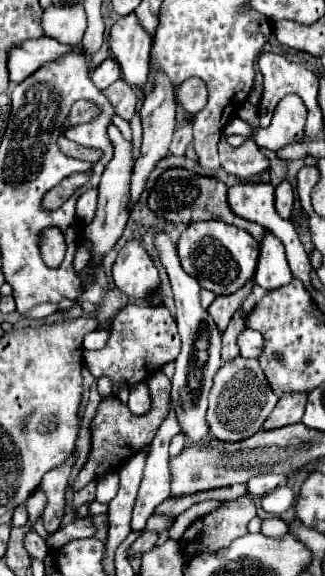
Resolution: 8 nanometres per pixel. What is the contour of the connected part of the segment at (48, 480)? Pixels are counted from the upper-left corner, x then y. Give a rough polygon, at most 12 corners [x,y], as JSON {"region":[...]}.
{"region":[[72,452],[44,474],[44,528],[54,534],[64,518],[66,488],[76,462]]}

